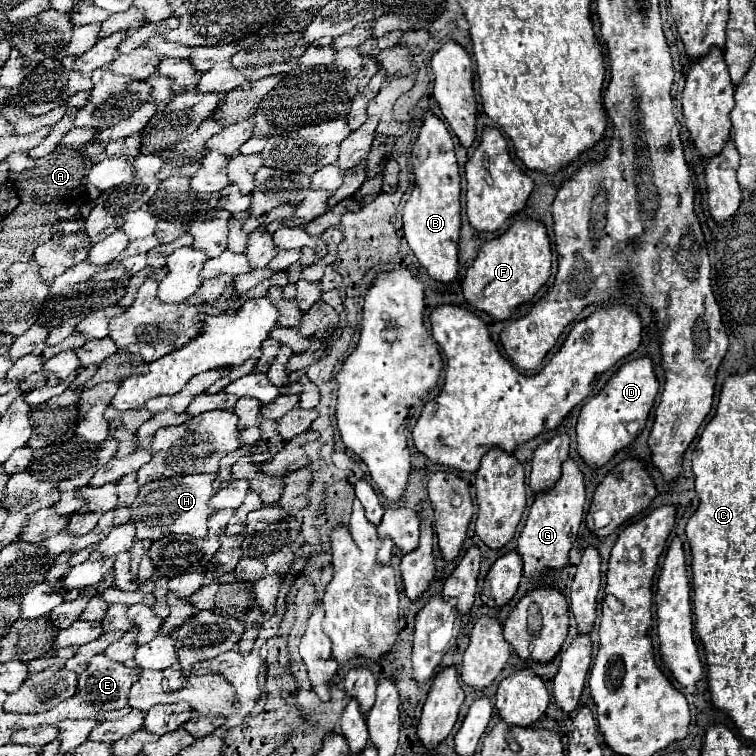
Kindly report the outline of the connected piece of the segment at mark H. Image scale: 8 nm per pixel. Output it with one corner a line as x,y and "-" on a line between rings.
209,473
209,475
173,477
173,479
163,479
163,481
143,485
143,493
135,501
133,519
131,519
137,523
137,537
161,539
161,537
169,537
171,533
205,537
209,531
207,519
215,513
215,509
209,505
211,495
215,495
215,489
213,489
215,479
217,479
217,473

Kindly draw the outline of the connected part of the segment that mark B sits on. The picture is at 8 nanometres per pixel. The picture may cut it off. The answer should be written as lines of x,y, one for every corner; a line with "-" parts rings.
427,113
421,133
413,145
413,167
417,189
403,207
403,233
419,263
439,283
453,283
459,271
459,229
461,229
461,177
455,159
451,133
441,119

